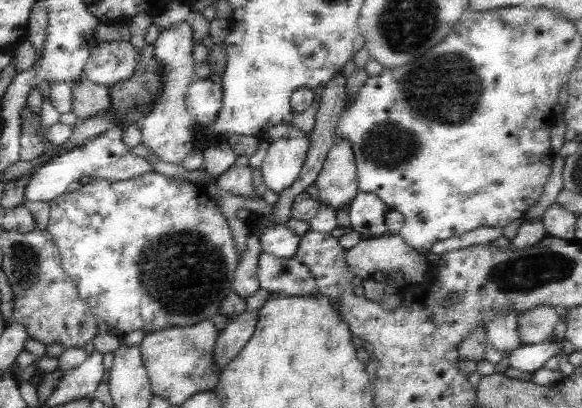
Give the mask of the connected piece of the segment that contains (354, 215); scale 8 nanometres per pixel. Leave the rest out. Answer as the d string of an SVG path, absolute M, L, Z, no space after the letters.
M358 192L348 210L352 230L357 230L363 239L391 235L386 227L385 215L389 209L373 193Z

